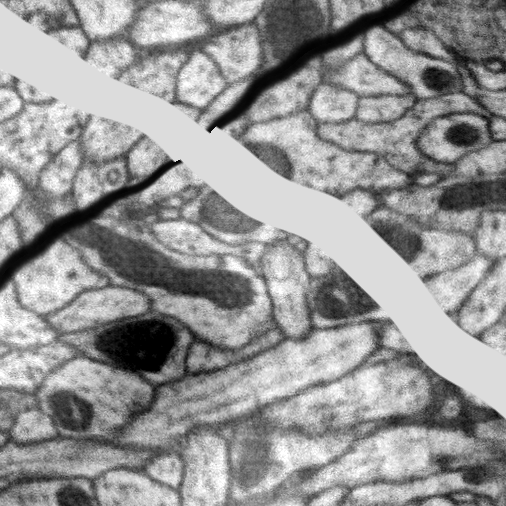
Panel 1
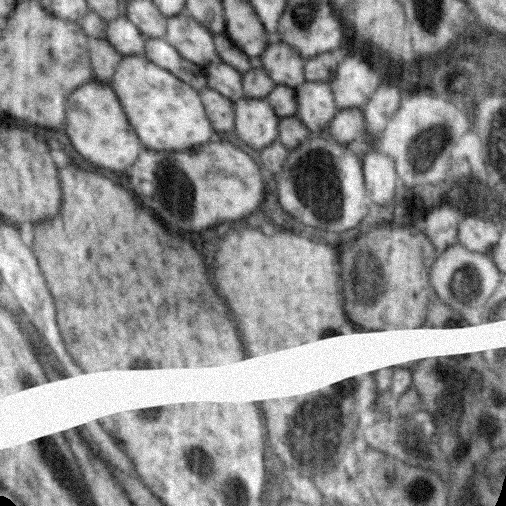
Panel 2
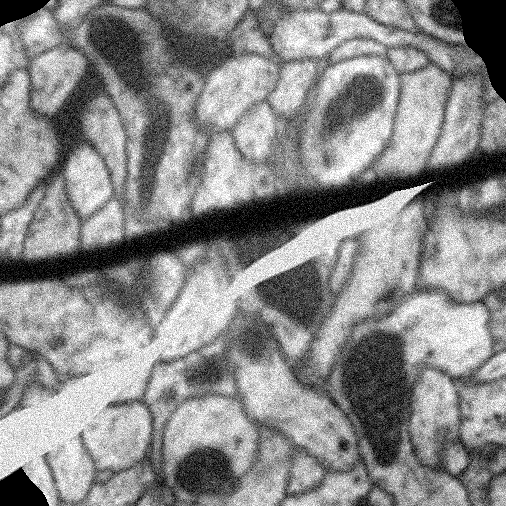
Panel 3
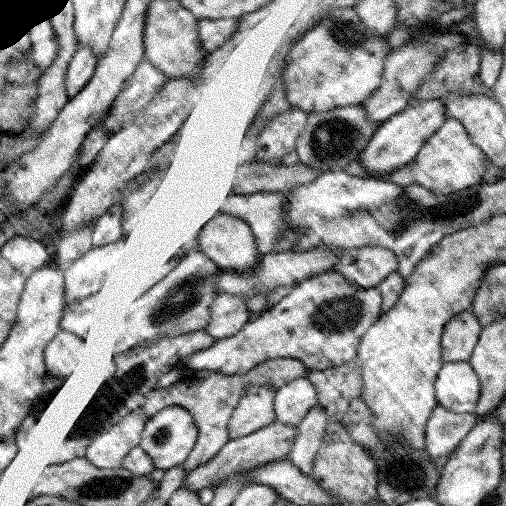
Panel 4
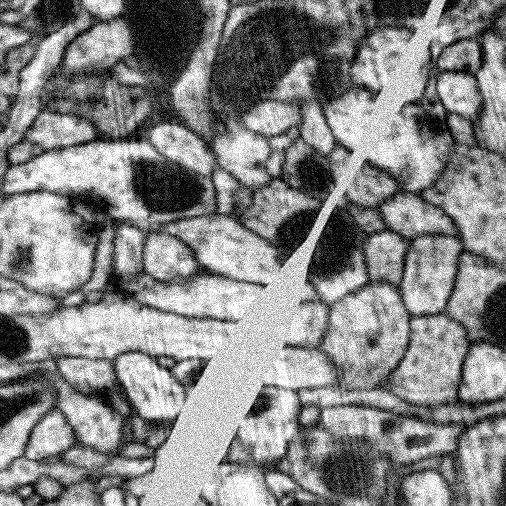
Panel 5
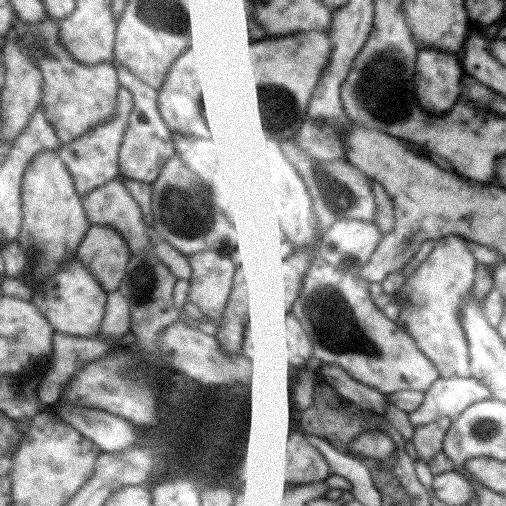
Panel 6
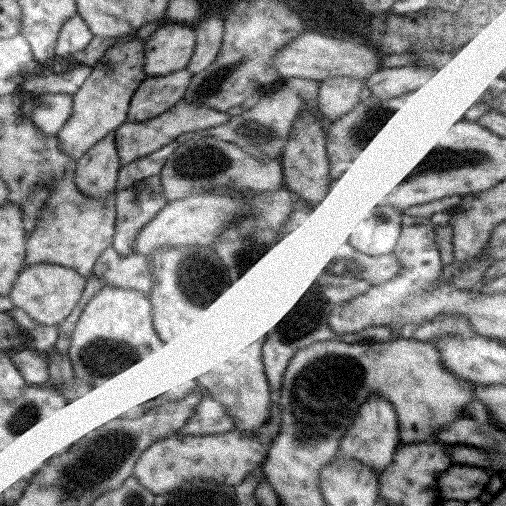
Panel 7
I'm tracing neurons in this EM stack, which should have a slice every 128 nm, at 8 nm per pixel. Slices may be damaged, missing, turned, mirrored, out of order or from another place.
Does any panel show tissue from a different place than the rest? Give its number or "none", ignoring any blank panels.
2

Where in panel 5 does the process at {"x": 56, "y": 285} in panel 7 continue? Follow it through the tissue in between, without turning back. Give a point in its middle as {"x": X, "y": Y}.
{"x": 488, "y": 372}

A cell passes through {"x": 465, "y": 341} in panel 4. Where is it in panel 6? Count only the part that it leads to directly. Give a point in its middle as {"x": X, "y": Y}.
{"x": 104, "y": 250}

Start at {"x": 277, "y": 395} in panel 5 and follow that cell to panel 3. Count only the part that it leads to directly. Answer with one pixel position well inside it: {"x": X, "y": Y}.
{"x": 372, "y": 385}

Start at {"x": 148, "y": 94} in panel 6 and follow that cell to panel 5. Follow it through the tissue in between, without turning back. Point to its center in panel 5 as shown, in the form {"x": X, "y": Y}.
{"x": 387, "y": 250}

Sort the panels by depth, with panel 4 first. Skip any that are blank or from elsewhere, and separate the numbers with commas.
4, 1, 3, 7, 6, 5

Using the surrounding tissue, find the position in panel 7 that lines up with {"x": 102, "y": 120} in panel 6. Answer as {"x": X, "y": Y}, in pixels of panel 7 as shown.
{"x": 91, "y": 224}

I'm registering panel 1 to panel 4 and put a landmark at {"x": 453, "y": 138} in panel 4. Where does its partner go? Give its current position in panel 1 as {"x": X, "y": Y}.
{"x": 35, "y": 294}

